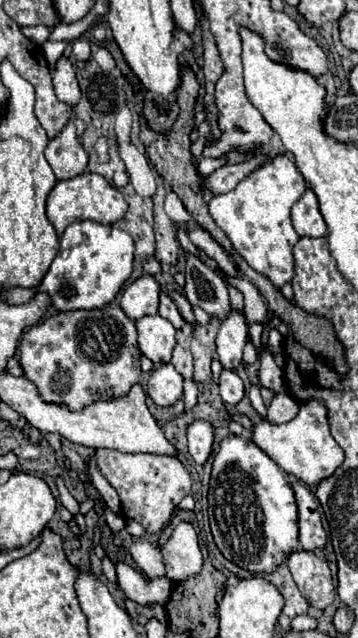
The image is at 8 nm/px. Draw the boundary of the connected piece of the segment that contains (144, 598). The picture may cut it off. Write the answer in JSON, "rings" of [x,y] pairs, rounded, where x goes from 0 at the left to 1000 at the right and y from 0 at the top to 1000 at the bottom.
{"rings":[[[327,881],[321,897],[327,897],[327,915],[355,937],[377,940],[383,947],[466,947],[483,912],[466,909],[461,903],[405,912],[405,906],[349,881]]]}

